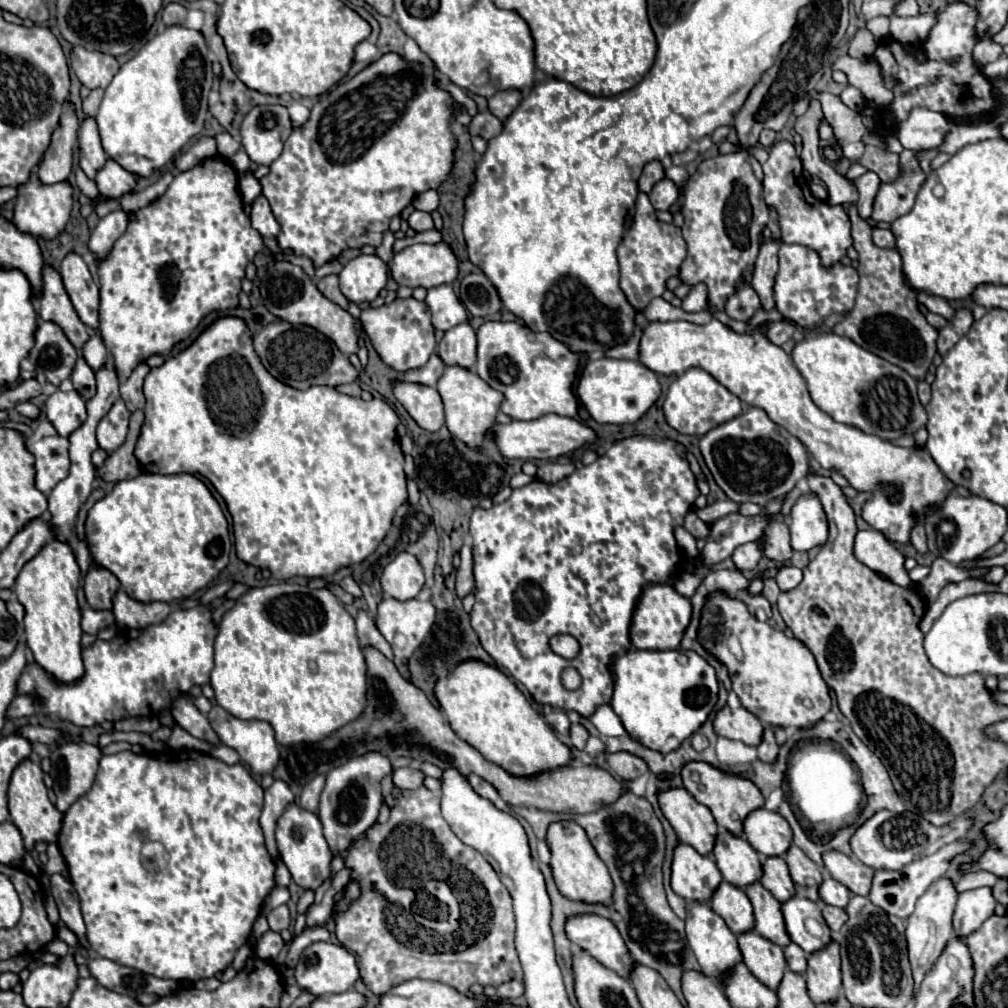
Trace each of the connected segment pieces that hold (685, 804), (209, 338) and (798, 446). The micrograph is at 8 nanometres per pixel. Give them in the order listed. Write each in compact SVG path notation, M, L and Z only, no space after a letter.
M686 788L660 790L658 804L662 814L676 830L680 842L690 844L704 856L712 854L718 826L712 812L704 804L694 800Z
M222 316L216 318L186 350L182 350L178 356L170 356L164 360L162 366L152 368L150 374L144 380L144 424L136 442L134 456L140 462L142 470L152 474L200 474L208 478L218 494L224 498L228 512L232 514L232 528L234 528L234 544L236 554L246 564L268 568L274 578L288 580L294 576L306 576L306 578L330 578L338 568L348 564L358 564L366 556L370 556L378 544L384 540L386 532L390 530L392 518L396 514L396 508L406 502L406 476L404 476L404 454L400 450L400 442L396 436L398 416L396 412L384 402L374 398L372 402L366 402L362 398L352 398L336 388L330 386L314 386L308 390L296 390L282 382L278 382L260 362L254 344L252 334L246 326L246 322L238 316Z
M762 408L746 412L700 438L700 452L716 484L738 504L768 504L786 496L798 480L810 474L810 454L806 446L786 428L774 424Z

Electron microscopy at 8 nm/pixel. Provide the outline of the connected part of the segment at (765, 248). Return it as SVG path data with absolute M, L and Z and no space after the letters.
M770 238L760 246L756 264L754 264L754 276L752 276L752 284L754 290L758 292L764 310L772 310L774 308L774 300L772 300L772 282L774 276L778 272L778 248L780 248L780 240Z

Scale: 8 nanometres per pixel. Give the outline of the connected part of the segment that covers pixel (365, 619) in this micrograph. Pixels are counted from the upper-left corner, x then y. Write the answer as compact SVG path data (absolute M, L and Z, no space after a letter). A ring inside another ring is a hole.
M360 612L356 618L356 632L358 632L358 640L362 646L374 646L378 650L382 650L388 658L394 658L390 644L384 640L384 636L378 632L374 620L368 616L368 612Z

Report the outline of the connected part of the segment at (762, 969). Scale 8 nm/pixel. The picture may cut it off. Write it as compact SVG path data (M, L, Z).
M754 930L738 934L738 946L748 970L770 990L778 988L782 972L786 970L782 948Z

